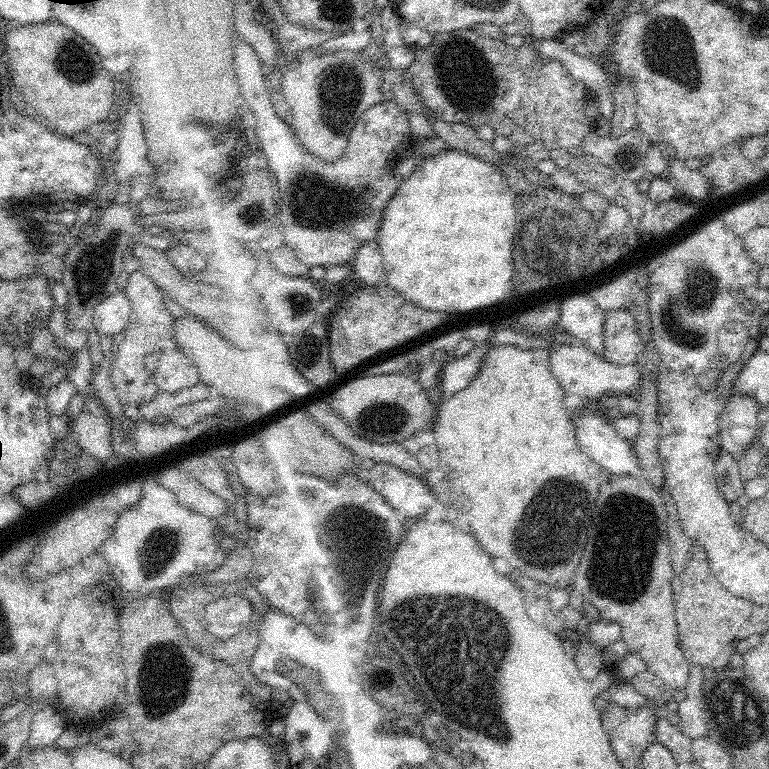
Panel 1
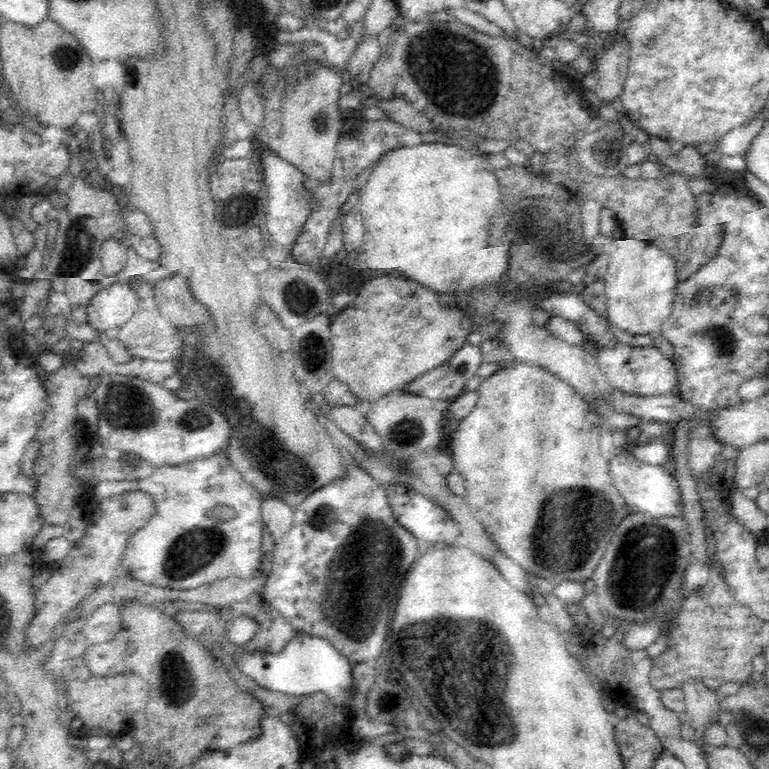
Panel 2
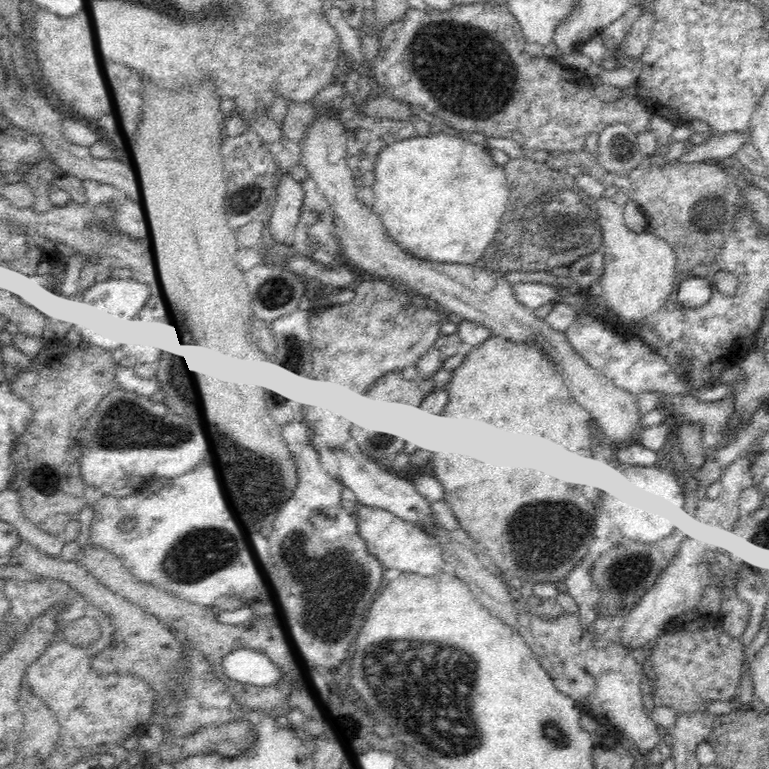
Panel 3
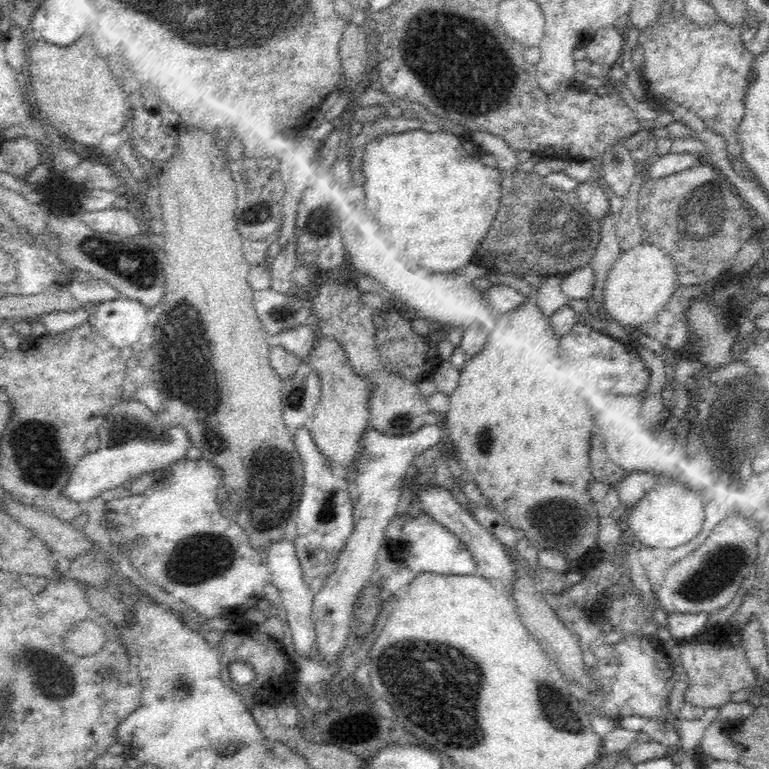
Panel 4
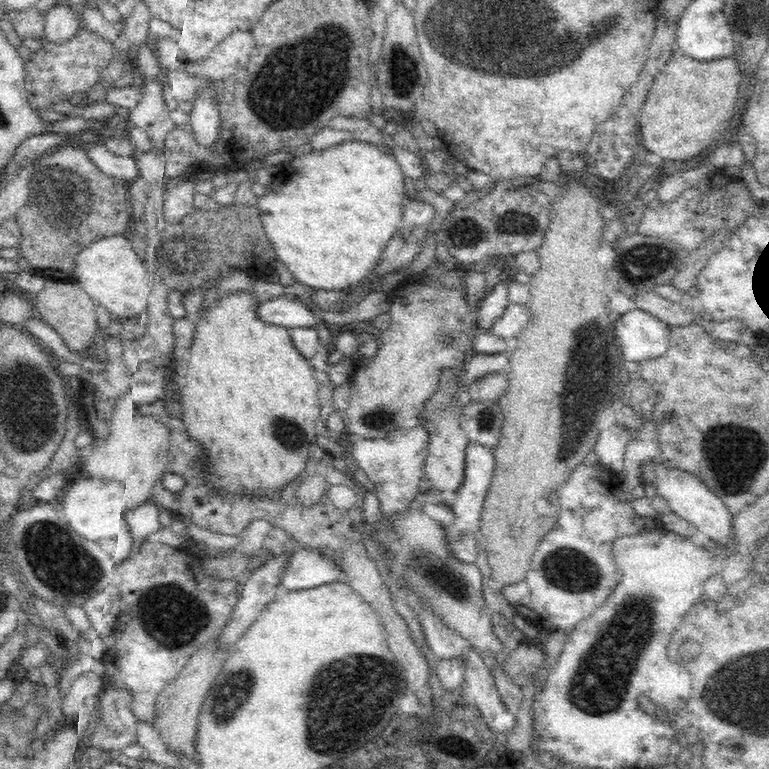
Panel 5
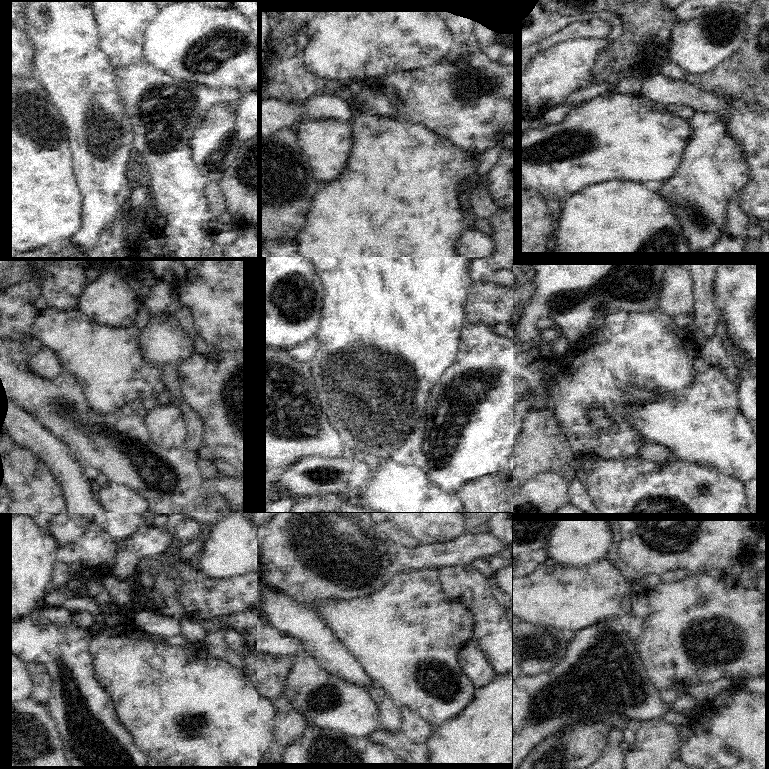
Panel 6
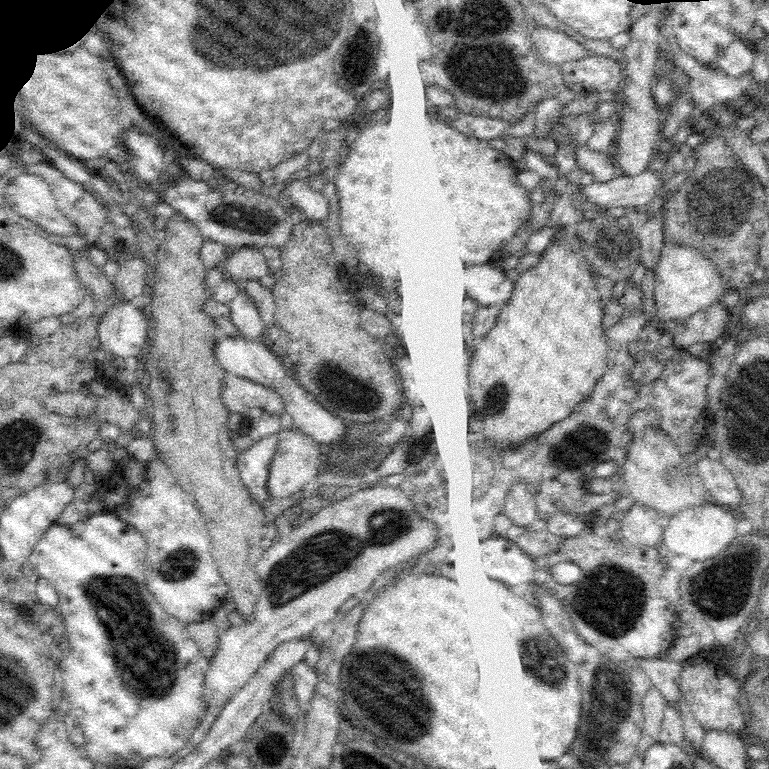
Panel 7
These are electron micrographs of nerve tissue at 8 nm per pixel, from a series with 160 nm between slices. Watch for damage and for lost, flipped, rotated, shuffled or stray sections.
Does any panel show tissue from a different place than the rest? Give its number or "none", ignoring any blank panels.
6

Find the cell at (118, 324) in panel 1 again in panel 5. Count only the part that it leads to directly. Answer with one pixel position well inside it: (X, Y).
(642, 337)

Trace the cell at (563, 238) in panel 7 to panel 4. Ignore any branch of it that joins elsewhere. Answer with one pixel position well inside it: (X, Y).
(520, 418)

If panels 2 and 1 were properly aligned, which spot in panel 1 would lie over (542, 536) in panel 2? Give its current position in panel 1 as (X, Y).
(524, 521)

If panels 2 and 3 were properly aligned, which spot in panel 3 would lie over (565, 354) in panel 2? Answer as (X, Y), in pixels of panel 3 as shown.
(554, 341)

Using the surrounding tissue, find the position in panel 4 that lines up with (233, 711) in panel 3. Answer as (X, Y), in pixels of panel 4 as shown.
(228, 715)

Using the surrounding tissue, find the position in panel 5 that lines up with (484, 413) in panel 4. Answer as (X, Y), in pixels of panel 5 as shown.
(289, 421)

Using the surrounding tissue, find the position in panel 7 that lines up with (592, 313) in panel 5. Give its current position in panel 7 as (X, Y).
(160, 303)

